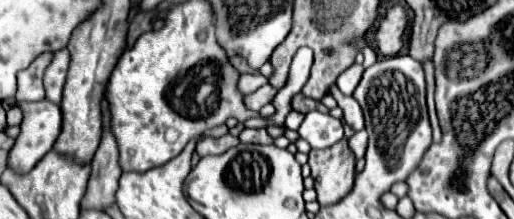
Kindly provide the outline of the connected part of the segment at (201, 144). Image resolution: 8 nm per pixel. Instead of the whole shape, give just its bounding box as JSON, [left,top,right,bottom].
[195,134,239,156]

